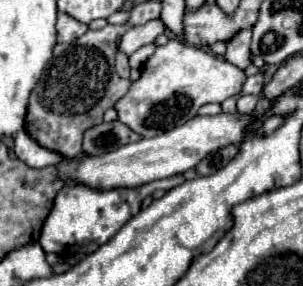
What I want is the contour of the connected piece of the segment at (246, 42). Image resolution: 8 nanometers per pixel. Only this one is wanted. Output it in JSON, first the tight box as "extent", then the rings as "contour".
{"extent":[224,28,252,70],"contour":[[[250,28],[240,30],[234,38],[228,40],[228,50],[224,54],[224,58],[230,64],[234,64],[242,70],[246,70],[250,66],[250,36],[252,36]]]}

